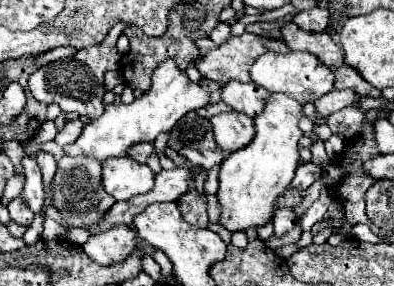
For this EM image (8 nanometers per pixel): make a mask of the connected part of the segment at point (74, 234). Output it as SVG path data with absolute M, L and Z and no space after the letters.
M72 228L67 232L65 239L72 244L82 246L89 239L90 234L81 228Z

